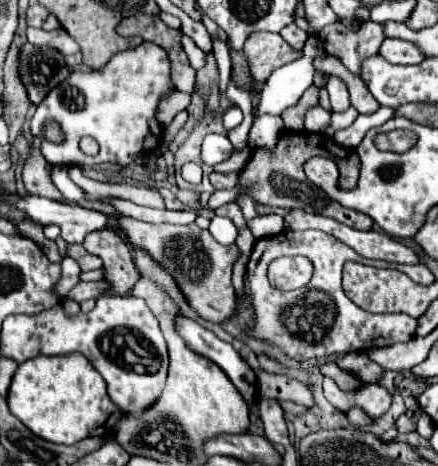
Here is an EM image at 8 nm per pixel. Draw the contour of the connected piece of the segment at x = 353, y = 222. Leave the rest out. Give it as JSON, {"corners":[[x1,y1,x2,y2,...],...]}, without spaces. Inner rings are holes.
{"corners":[[283,130,279,134,279,140,277,140,273,150,255,148,251,152,245,168,239,172,237,188,245,190,245,196,253,198,259,204,281,206,281,208,303,208,305,212,315,212,315,214,335,218,335,220,339,220,351,228,357,228,357,230,371,230,373,220,369,216,355,212,355,210,349,210,349,208,343,208,341,204,329,200,329,196,323,190,319,190,317,186,313,186,313,182,307,180,307,176,303,172,303,162,311,156,317,156,317,154,333,158,339,166,341,178,359,178,359,166,361,164,359,164,359,156,355,150,337,146,337,142,327,134]]}

